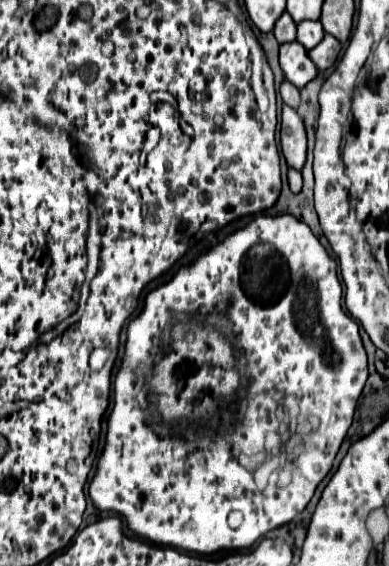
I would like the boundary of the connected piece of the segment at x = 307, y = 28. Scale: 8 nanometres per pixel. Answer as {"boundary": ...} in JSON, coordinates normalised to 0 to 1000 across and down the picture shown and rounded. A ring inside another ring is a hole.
{"boundary":[[[776,37],[766,41],[766,76],[776,76],[792,90],[807,87],[828,65],[838,62],[833,48],[823,37]]]}

